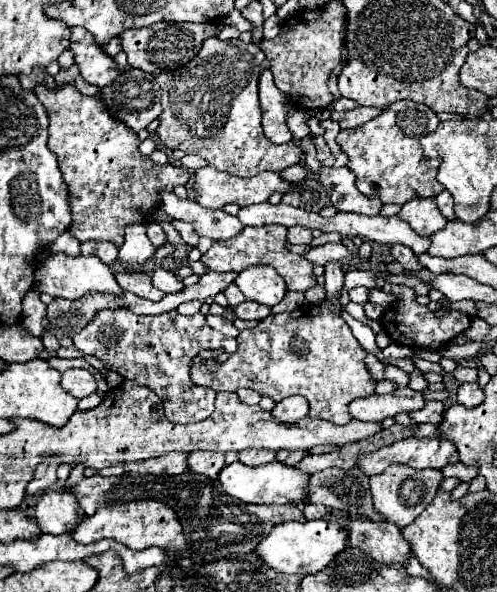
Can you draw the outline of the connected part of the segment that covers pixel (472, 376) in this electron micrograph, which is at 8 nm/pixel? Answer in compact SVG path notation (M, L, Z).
M457 368L453 372L453 380L457 380L459 384L463 384L463 382L475 382L477 380L477 368Z

